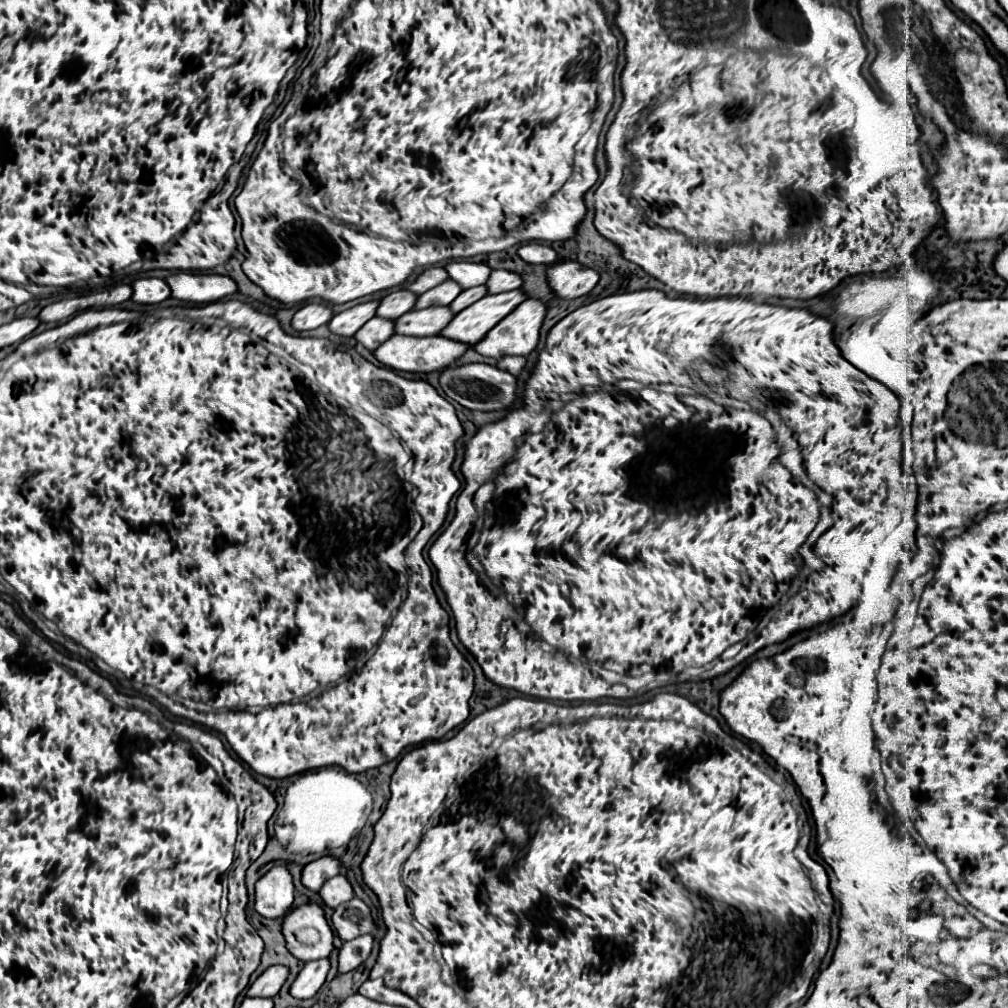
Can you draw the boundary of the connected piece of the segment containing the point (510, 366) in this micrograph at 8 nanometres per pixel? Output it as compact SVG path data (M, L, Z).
M509 356L509 358L501 358L497 362L497 366L501 366L503 370L509 370L513 376L519 376L521 370L525 368L525 364L527 364L525 356Z

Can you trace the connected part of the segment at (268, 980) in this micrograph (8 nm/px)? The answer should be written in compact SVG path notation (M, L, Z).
M271 966L267 968L247 990L247 996L261 996L261 998L273 998L279 994L279 990L283 988L285 980L289 976L289 968L287 966Z

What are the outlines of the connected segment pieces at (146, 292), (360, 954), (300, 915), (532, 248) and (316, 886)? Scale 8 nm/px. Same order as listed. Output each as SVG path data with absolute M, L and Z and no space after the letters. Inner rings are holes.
M139 278L133 282L133 302L159 304L171 296L171 288L161 278Z
M369 934L345 942L339 952L339 972L355 970L361 962L365 962L365 958L369 958L371 948L373 948L373 936Z
M309 902L309 904L303 904L299 908L293 908L283 918L283 936L285 936L289 952L295 958L303 960L303 962L327 958L331 954L331 950L333 950L333 930L331 930L329 922L325 920L325 910L315 902Z
M539 242L521 246L519 256L529 264L553 264L557 260L557 252L549 244L539 244Z
M323 856L311 864L307 864L303 868L303 884L309 888L309 890L321 890L321 886L325 884L325 880L337 876L343 872L343 866L341 866L341 858L337 856Z

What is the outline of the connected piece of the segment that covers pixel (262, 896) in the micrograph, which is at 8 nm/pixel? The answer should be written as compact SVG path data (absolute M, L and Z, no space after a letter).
M275 866L255 884L255 910L263 918L283 918L295 900L293 876L287 866Z

